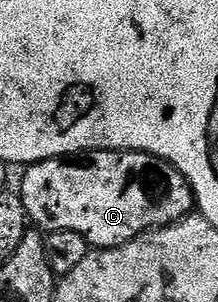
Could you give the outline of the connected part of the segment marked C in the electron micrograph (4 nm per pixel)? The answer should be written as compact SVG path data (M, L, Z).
M89 151L78 157L64 157L62 159L46 159L40 163L30 164L23 175L23 184L17 187L17 193L23 199L23 204L27 210L27 218L40 232L60 231L70 229L73 233L81 233L85 237L88 248L106 249L109 247L119 247L131 239L136 239L138 235L144 235L146 231L155 231L159 227L168 227L174 223L180 223L196 210L195 195L191 191L189 181L176 167L169 165L164 159L158 159L152 155L147 155L143 151Z

